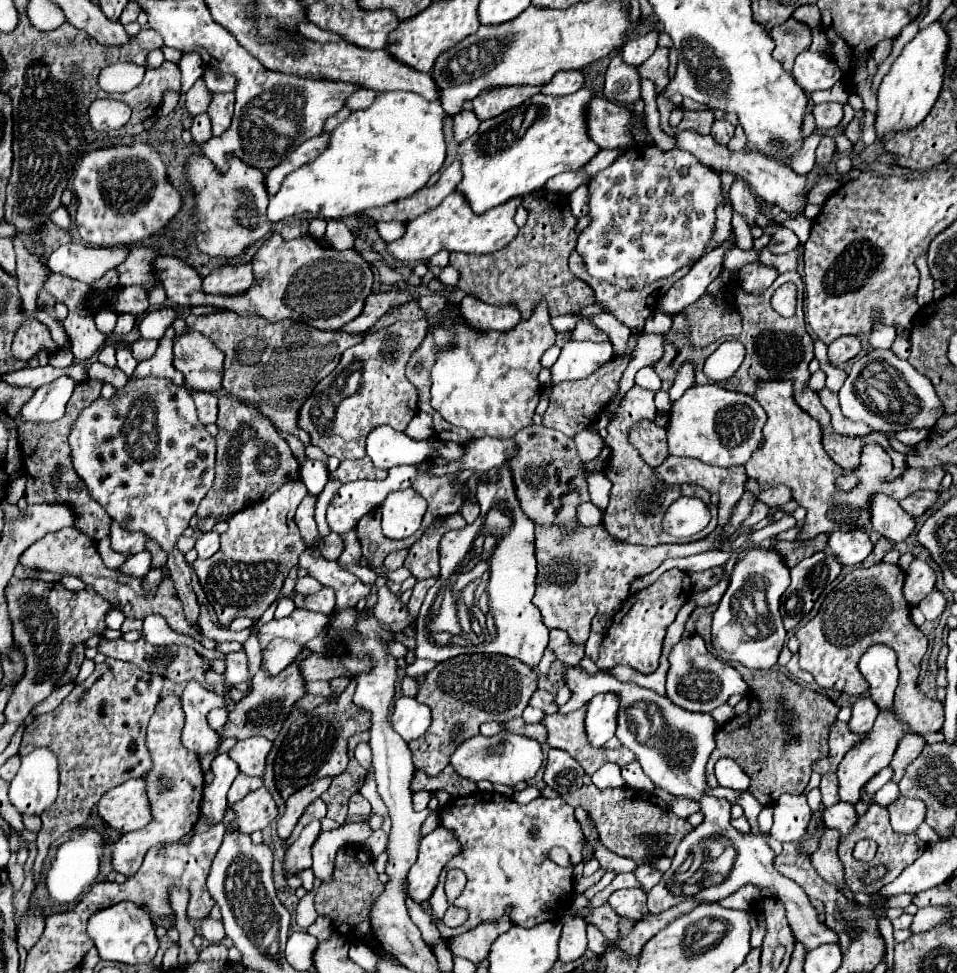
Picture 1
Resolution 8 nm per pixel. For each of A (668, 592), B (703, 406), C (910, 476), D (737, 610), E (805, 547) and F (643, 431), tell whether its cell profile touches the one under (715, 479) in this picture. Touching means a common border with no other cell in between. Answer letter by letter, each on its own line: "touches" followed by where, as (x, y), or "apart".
A: apart
B: touches (705, 462)
C: touches (745, 472)
D: apart
E: apart
F: touches (661, 462)

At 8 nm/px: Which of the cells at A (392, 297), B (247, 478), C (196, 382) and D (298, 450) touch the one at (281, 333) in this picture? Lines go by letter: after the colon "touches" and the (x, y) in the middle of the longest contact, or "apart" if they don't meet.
A: touches (378, 320)
B: touches (252, 404)
C: touches (217, 348)
D: touches (291, 434)

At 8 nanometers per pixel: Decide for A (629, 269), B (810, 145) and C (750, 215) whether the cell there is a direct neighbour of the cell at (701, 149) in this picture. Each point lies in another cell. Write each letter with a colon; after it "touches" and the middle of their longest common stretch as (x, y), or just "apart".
A: touches (698, 159)
B: touches (797, 172)
C: touches (749, 188)

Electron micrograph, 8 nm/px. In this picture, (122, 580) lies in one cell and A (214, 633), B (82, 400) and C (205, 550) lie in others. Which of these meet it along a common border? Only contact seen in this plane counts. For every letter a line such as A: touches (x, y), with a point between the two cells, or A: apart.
A: touches (207, 637)
B: touches (85, 533)
C: apart

